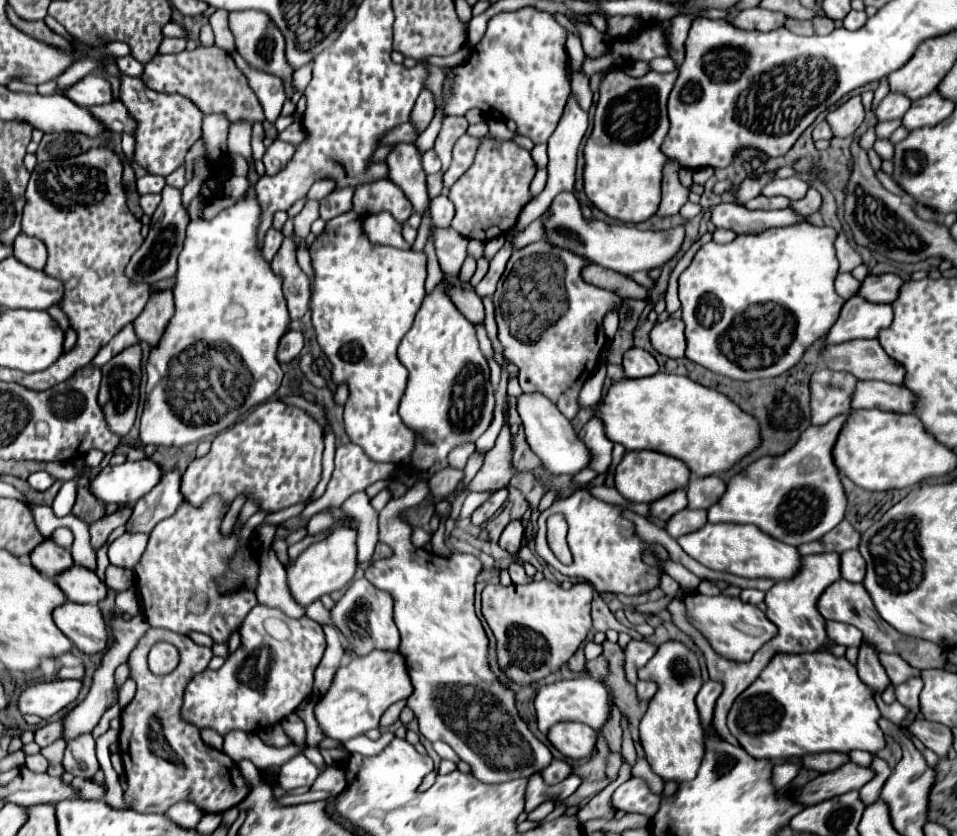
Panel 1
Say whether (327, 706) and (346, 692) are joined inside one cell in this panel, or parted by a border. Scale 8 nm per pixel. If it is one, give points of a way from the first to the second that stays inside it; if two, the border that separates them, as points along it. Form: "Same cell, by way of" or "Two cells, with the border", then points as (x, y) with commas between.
Same cell, by way of (339, 703)

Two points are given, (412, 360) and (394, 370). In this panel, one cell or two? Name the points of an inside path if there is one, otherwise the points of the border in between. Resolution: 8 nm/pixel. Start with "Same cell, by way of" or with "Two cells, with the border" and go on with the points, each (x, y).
Two cells, with the border (398, 410), (408, 380), (408, 370), (399, 360), (398, 347), (405, 334), (412, 328), (414, 321)

